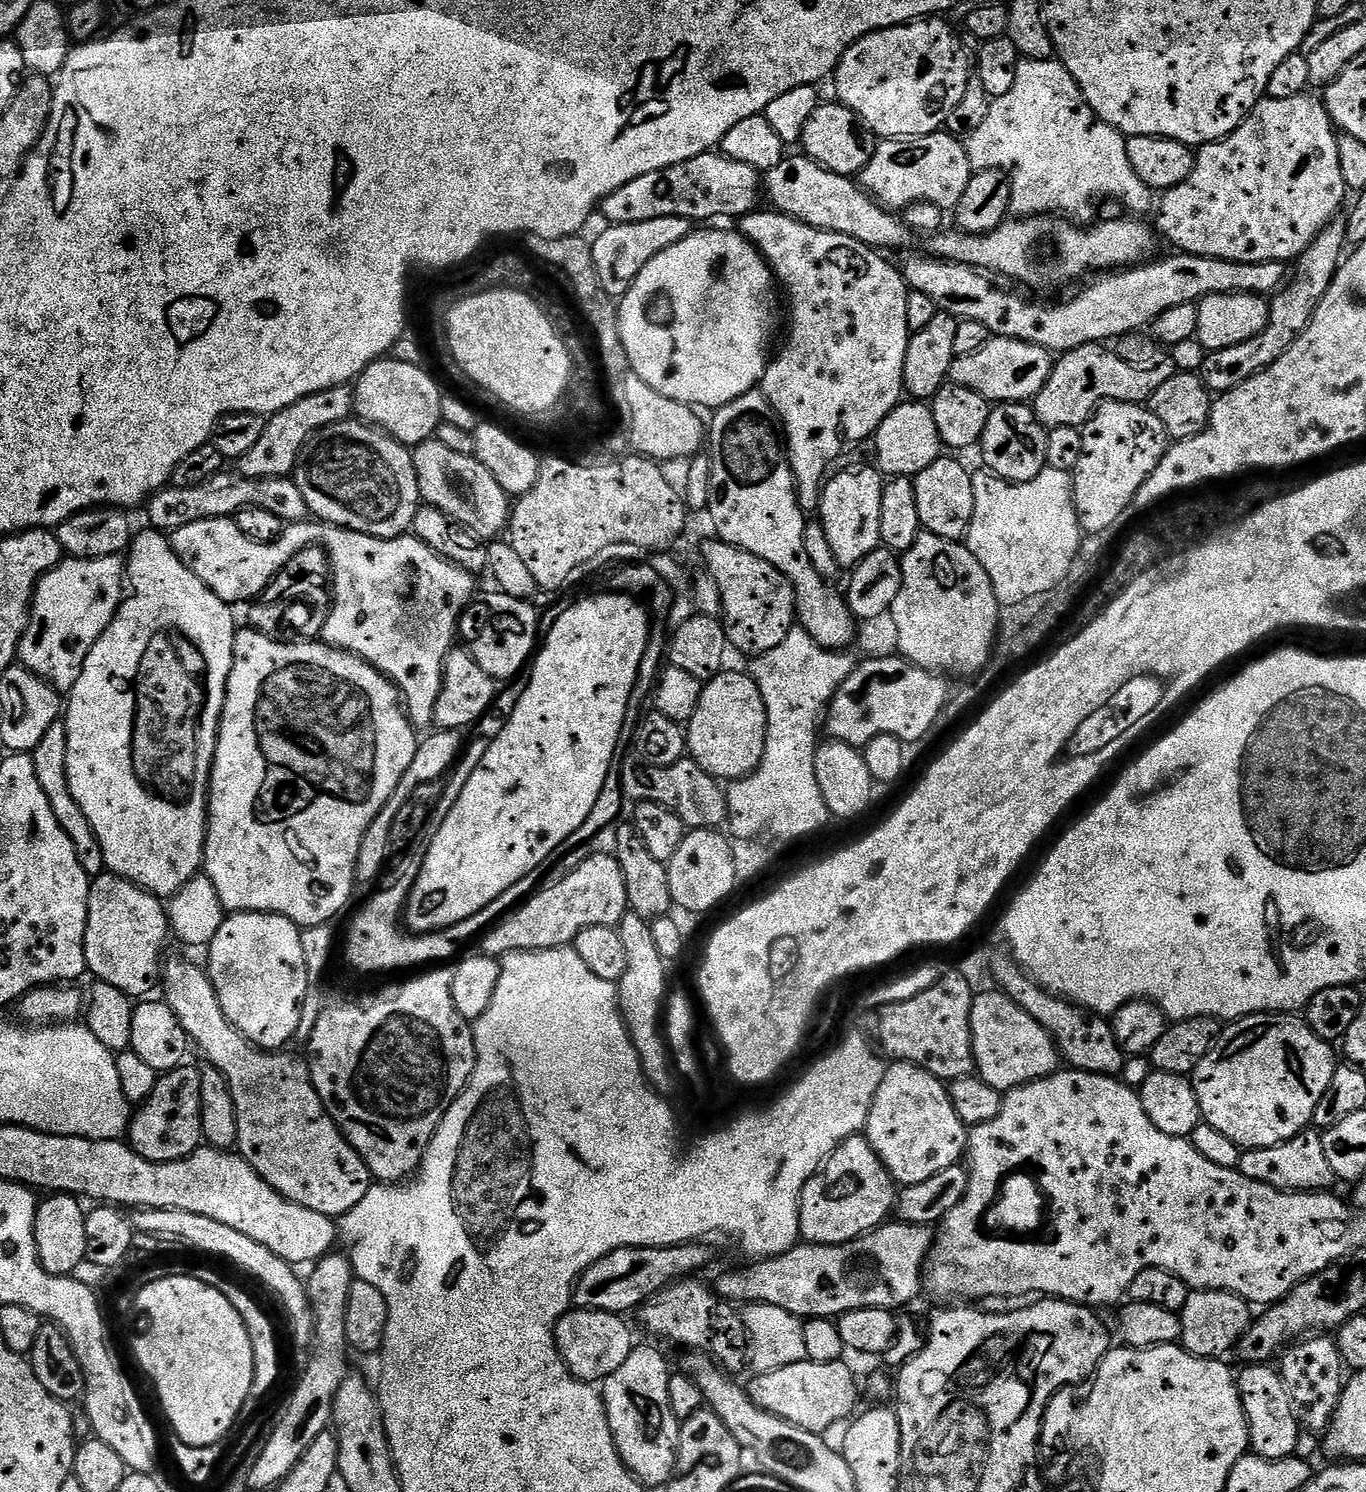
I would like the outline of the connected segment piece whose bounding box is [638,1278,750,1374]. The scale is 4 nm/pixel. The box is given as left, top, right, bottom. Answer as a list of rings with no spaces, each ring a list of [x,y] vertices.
[[[681,1278],[675,1284],[669,1284],[663,1288],[657,1296],[652,1296],[638,1309],[640,1324],[652,1336],[661,1336],[672,1344],[681,1344],[684,1350],[695,1350],[712,1357],[717,1364],[721,1365],[728,1374],[737,1374],[750,1360],[750,1345],[748,1333],[744,1331],[743,1319],[738,1315],[737,1309],[729,1301],[721,1300],[711,1287],[708,1288],[700,1278]]]

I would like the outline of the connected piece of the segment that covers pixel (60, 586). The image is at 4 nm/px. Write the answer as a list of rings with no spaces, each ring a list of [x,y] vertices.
[[[120,556],[93,560],[61,559],[36,583],[32,617],[20,640],[18,660],[23,667],[47,680],[57,692],[71,692],[90,650],[102,638],[126,595],[126,564]]]

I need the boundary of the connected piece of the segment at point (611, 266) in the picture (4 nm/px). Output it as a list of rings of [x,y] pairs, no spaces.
[[[650,218],[650,222],[613,224],[605,229],[597,240],[591,241],[594,270],[598,274],[602,290],[616,298],[636,283],[638,274],[642,274],[642,266],[646,266],[650,258],[658,258],[662,250],[674,246],[674,242],[682,242],[682,238],[694,231],[694,224],[686,218]]]

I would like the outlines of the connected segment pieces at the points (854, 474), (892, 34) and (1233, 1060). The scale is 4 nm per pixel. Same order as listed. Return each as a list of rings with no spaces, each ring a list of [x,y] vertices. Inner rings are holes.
[[[860,466],[855,470],[833,475],[823,485],[822,491],[818,496],[818,499],[820,499],[820,520],[824,523],[822,535],[830,546],[833,561],[841,569],[845,568],[845,570],[855,568],[862,558],[870,555],[875,548],[881,547],[880,523],[882,522],[882,490],[884,489],[885,481],[875,467],[872,467],[873,469],[868,467]]]
[[[944,18],[909,20],[893,28],[879,28],[863,36],[846,50],[836,67],[835,99],[853,112],[877,138],[907,138],[928,136],[944,128],[948,115],[956,111],[966,94],[966,86],[973,75],[970,54],[960,45],[957,29],[952,29]]]
[[[1261,1014],[1244,1016],[1241,1020],[1231,1021],[1221,1031],[1220,1037],[1216,1039],[1216,1045],[1204,1055],[1202,1062],[1198,1062],[1198,1066],[1190,1074],[1192,1089],[1198,1098],[1203,1123],[1214,1126],[1214,1130],[1220,1131],[1221,1134],[1226,1134],[1226,1138],[1230,1138],[1230,1142],[1237,1144],[1241,1150],[1278,1146],[1282,1142],[1294,1138],[1299,1132],[1305,1131],[1312,1124],[1312,1115],[1318,1106],[1318,1102],[1322,1102],[1328,1095],[1328,1087],[1334,1078],[1334,1070],[1338,1066],[1338,1056],[1336,1060],[1332,1048],[1333,1045],[1329,1041],[1323,1040],[1318,1034],[1314,1034],[1312,1027],[1296,1014]]]

